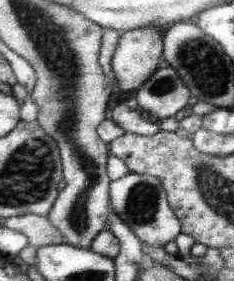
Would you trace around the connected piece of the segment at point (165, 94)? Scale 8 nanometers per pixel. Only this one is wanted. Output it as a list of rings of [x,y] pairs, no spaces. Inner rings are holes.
[[[164,64],[136,91],[138,108],[158,121],[180,112],[192,96],[180,73]]]

